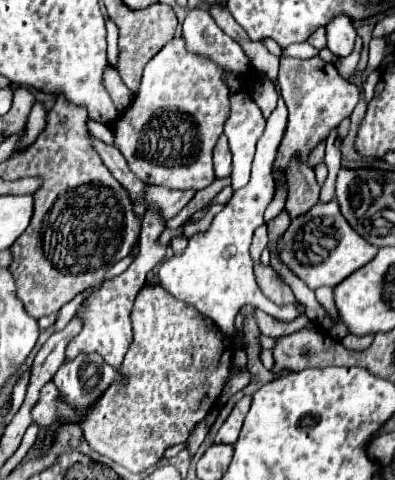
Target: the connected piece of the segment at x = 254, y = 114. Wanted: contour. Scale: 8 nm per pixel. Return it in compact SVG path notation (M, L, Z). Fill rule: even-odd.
M248 90L230 94L230 118L224 124L224 134L230 140L230 150L234 156L234 170L232 170L232 190L246 186L250 180L250 166L254 158L254 148L258 138L264 132L264 116Z

